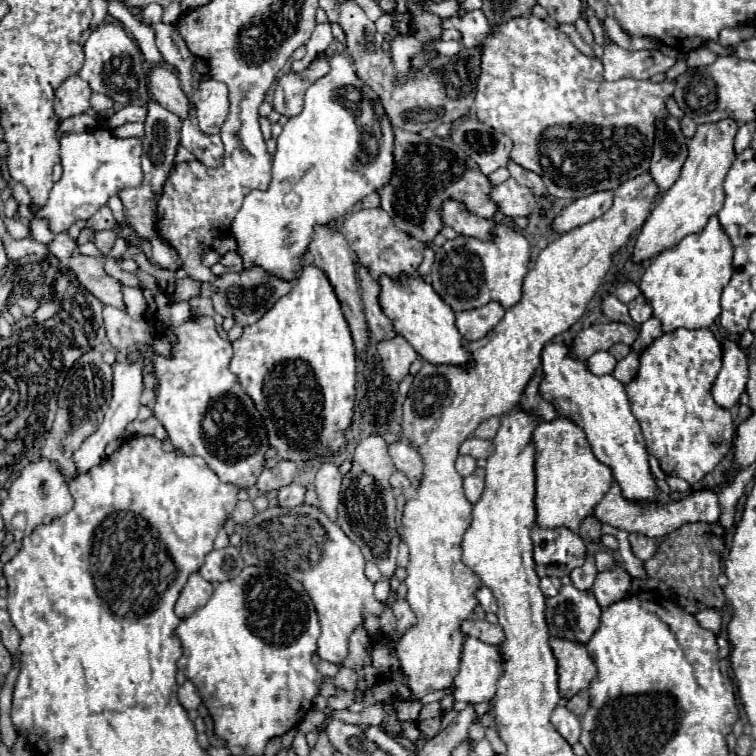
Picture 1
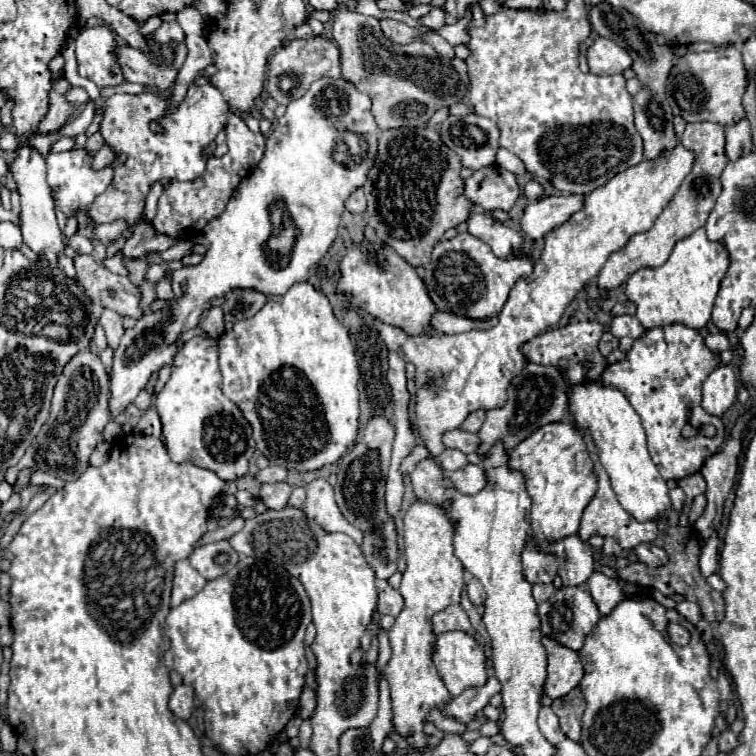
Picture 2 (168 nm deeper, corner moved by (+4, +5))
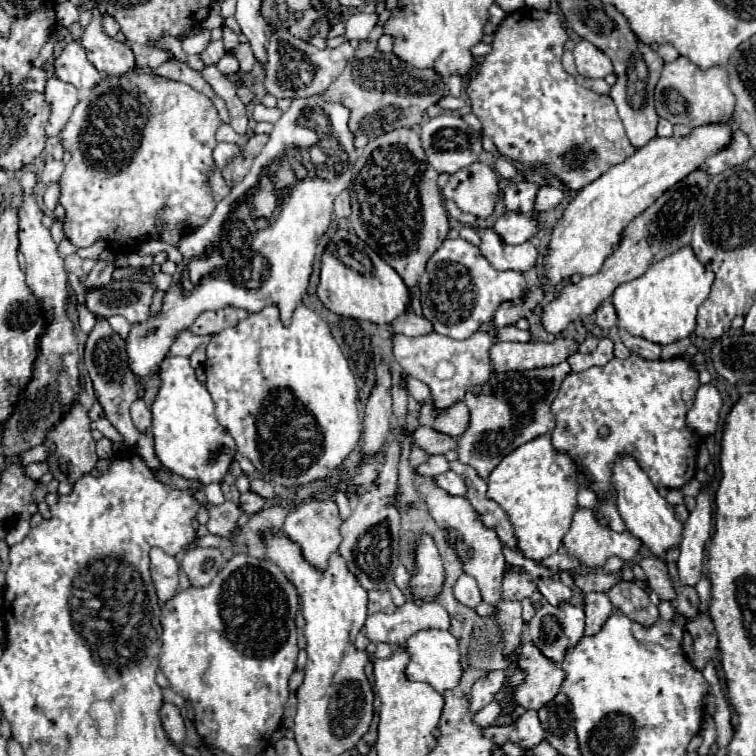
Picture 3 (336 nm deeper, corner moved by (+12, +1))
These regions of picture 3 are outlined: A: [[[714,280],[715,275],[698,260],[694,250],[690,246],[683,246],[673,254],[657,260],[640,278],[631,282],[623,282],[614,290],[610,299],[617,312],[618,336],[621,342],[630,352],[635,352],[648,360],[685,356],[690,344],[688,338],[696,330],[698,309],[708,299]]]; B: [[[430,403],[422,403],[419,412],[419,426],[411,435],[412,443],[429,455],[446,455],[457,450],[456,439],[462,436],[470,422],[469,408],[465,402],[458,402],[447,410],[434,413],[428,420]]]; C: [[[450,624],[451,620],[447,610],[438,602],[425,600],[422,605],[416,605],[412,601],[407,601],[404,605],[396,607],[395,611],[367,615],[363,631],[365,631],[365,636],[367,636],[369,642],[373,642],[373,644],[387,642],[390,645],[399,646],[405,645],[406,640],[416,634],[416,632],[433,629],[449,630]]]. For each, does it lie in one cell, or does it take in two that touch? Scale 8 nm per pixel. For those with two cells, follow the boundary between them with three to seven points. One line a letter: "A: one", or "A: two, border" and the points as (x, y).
A: two, border (618, 327), (655, 343), (667, 344), (687, 339)
B: two, border (420, 425), (428, 424), (455, 439)
C: one

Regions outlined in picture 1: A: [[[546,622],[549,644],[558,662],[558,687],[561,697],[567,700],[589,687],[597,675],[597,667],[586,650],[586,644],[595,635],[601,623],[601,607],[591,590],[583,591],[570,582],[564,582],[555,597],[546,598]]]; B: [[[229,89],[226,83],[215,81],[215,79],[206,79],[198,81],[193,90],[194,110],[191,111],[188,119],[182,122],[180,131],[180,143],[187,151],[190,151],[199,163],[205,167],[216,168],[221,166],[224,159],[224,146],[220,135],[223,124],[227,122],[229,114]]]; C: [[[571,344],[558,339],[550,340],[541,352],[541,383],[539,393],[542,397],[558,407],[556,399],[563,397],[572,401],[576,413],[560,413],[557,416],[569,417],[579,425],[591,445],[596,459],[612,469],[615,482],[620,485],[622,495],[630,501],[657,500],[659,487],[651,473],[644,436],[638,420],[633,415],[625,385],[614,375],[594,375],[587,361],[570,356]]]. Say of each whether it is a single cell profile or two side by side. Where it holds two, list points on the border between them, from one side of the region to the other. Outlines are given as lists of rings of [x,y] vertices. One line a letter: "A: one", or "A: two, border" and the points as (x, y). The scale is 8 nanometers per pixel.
A: two, border (549, 636), (553, 635), (559, 638), (576, 640), (584, 644)
B: two, border (194, 109), (198, 127), (205, 134), (217, 136)
C: one

